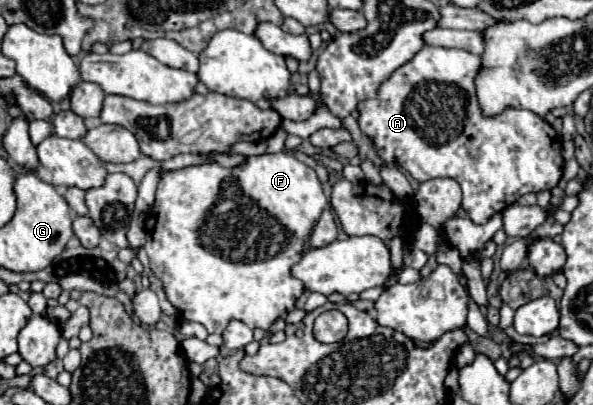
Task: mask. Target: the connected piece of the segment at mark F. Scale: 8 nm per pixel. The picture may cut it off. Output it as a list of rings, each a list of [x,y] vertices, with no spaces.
[[[286,151],[254,155],[254,157],[248,157],[244,163],[230,167],[230,169],[222,167],[218,163],[200,163],[200,165],[174,169],[174,171],[164,171],[162,179],[158,183],[158,189],[156,189],[156,201],[154,201],[152,209],[146,213],[146,223],[144,223],[144,231],[146,231],[144,251],[148,253],[148,259],[150,259],[150,271],[162,281],[168,301],[178,309],[180,321],[202,323],[208,329],[208,333],[222,333],[224,327],[228,325],[228,321],[232,321],[232,319],[246,323],[250,329],[260,327],[260,329],[268,331],[278,317],[282,317],[284,313],[294,309],[296,299],[304,291],[304,283],[300,279],[292,277],[290,269],[292,269],[292,265],[296,265],[302,259],[310,231],[326,207],[330,207],[330,203],[322,191],[322,185],[316,177],[316,171]]]

